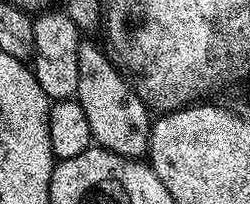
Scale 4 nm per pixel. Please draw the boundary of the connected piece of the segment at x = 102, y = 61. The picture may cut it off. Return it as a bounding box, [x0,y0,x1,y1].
[75,42,151,157]

